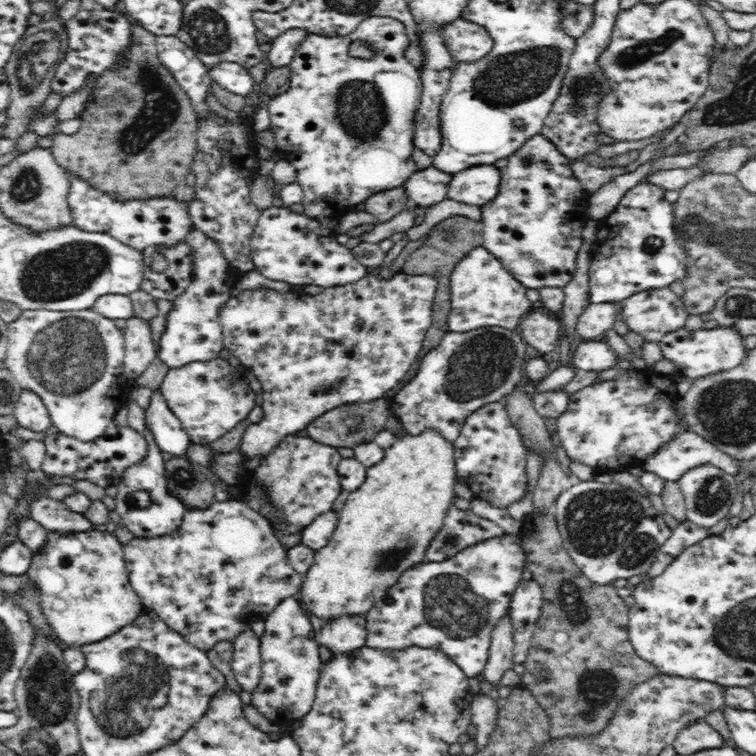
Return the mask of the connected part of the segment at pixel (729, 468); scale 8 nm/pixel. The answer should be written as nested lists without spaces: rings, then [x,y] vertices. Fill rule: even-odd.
[[[689,427],[676,434],[675,438],[662,444],[662,448],[658,448],[654,454],[648,454],[642,466],[644,470],[657,474],[665,481],[677,482],[680,476],[688,472],[690,468],[696,468],[696,466],[702,466],[702,464],[711,464],[732,476],[743,476],[738,471],[740,467],[744,466],[740,459],[734,458],[730,454],[726,454],[724,451],[716,448],[714,444],[708,442],[702,435],[696,434]]]

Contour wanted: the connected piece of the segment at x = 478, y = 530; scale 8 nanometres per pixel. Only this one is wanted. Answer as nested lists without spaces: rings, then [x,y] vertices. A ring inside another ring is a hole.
[[[452,505],[444,517],[442,530],[438,530],[426,550],[424,562],[444,562],[464,548],[504,534],[500,526],[491,520],[480,518],[471,508],[462,510]]]

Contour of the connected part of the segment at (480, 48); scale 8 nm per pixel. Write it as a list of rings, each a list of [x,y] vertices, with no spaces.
[[[458,18],[446,24],[440,35],[458,63],[472,63],[491,52],[493,40],[490,33],[479,24]]]

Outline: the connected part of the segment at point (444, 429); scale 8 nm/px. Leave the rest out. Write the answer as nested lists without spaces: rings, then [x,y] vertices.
[[[492,326],[492,328],[478,328],[477,330],[470,330],[468,333],[446,332],[442,340],[438,343],[438,346],[435,346],[430,352],[428,352],[428,354],[424,355],[416,375],[402,387],[400,392],[395,394],[395,399],[390,399],[389,405],[391,412],[402,423],[403,428],[406,430],[406,434],[418,436],[418,434],[422,434],[424,430],[431,428],[432,430],[437,430],[440,433],[440,436],[443,436],[448,442],[454,443],[460,434],[462,425],[465,423],[466,418],[468,418],[470,414],[489,402],[502,400],[525,380],[524,366],[527,361],[526,346],[527,344],[521,338],[519,331],[498,328],[498,326]]]

